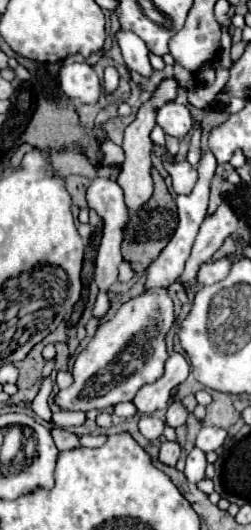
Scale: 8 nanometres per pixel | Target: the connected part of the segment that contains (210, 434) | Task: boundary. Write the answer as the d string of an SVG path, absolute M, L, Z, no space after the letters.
M203 427L199 431L199 435L197 435L197 447L201 451L205 451L205 453L215 451L215 449L219 449L223 445L225 437L227 437L227 433L221 427Z

